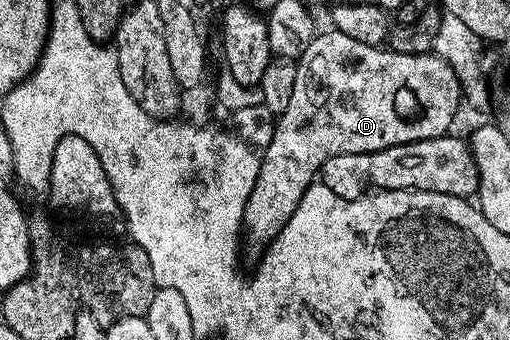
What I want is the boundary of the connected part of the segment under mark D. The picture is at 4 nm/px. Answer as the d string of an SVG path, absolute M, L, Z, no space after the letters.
M336 30L318 31L312 42L296 61L295 90L287 110L277 116L275 134L263 149L259 174L251 194L245 202L243 228L246 233L272 238L281 231L299 206L309 185L318 179L321 166L327 158L339 154L378 152L391 146L410 144L416 140L430 140L446 135L457 116L457 107L463 104L461 84L455 70L436 54L399 54L381 46L367 46L347 38Z

